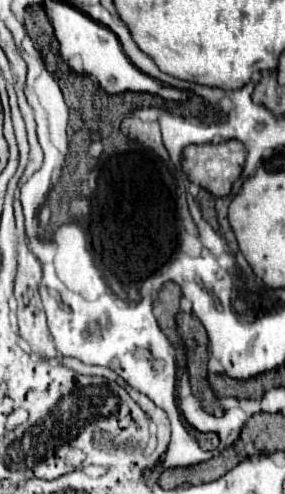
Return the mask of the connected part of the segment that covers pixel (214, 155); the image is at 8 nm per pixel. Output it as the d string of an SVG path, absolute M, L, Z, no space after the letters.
M226 140L220 144L198 144L188 146L182 154L182 170L188 174L188 180L210 190L214 196L228 196L232 184L240 178L242 166L246 160L246 150L238 140Z

